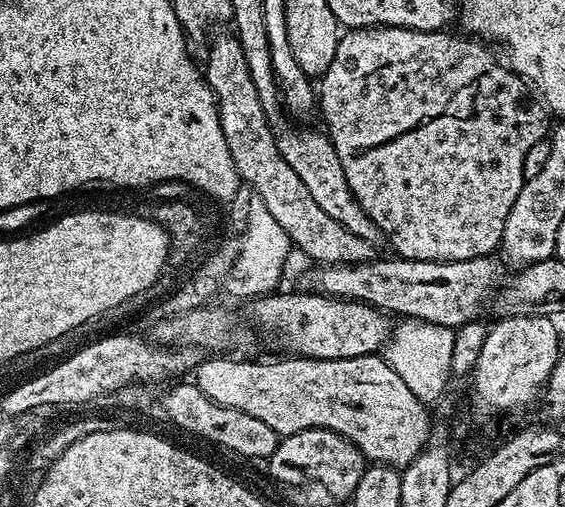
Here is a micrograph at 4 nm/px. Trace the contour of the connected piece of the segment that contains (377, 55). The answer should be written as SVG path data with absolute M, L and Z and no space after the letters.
M376 25L372 29L346 29L339 36L338 46L336 47L336 56L332 58L332 67L328 67L328 71L320 79L320 113L322 109L322 117L326 120L324 126L325 132L328 134L330 141L336 147L336 155L340 155L340 167L344 167L344 175L348 179L348 187L352 187L352 195L356 195L356 199L360 203L360 207L364 207L364 211L368 215L368 219L372 219L372 223L376 223L376 227L383 235L385 244L390 244L397 256L403 257L405 261L463 261L464 259L476 259L477 257L489 257L502 244L502 236L504 235L504 223L508 223L508 211L512 211L512 203L516 203L516 195L520 195L522 183L526 180L524 175L524 155L528 155L532 143L540 143L544 140L548 133L548 125L546 129L546 117L548 118L548 110L541 100L532 92L531 86L525 79L515 73L509 64L503 63L493 53L491 46L481 39L475 39L470 35L461 35L457 37L451 31L416 31L415 29L405 29L404 27L392 27L391 25Z

